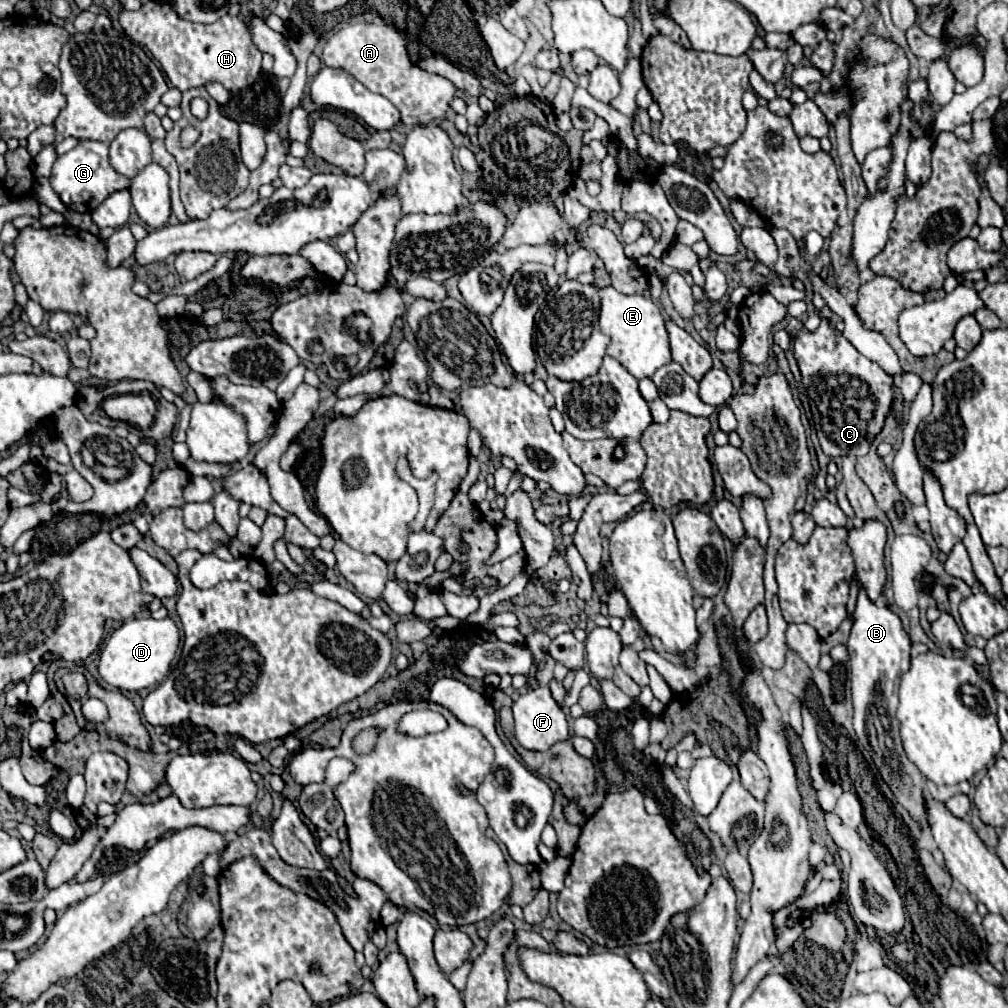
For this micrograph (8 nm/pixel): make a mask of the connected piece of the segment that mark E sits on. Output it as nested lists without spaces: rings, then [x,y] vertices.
[[[603,287],[601,295],[601,313],[599,327],[605,335],[611,337],[607,355],[617,359],[635,379],[653,377],[653,373],[671,361],[669,333],[665,327],[665,315],[661,307],[645,295],[623,295],[613,287]]]

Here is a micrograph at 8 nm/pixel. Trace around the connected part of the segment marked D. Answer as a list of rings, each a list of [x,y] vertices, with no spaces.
[[[171,617],[129,619],[107,639],[99,657],[99,673],[109,685],[121,691],[139,691],[159,685],[170,673],[171,661],[179,649],[179,643],[180,631]]]

